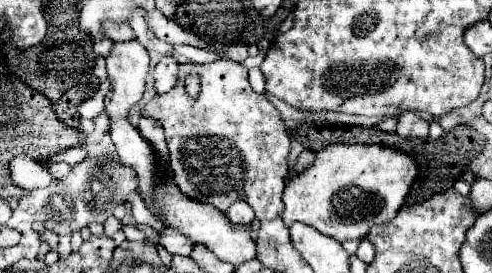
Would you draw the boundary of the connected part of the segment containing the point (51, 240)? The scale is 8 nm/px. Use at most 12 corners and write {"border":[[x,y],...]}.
{"border":[[37,222],[37,232],[51,249],[58,248],[58,236],[45,222]]}

